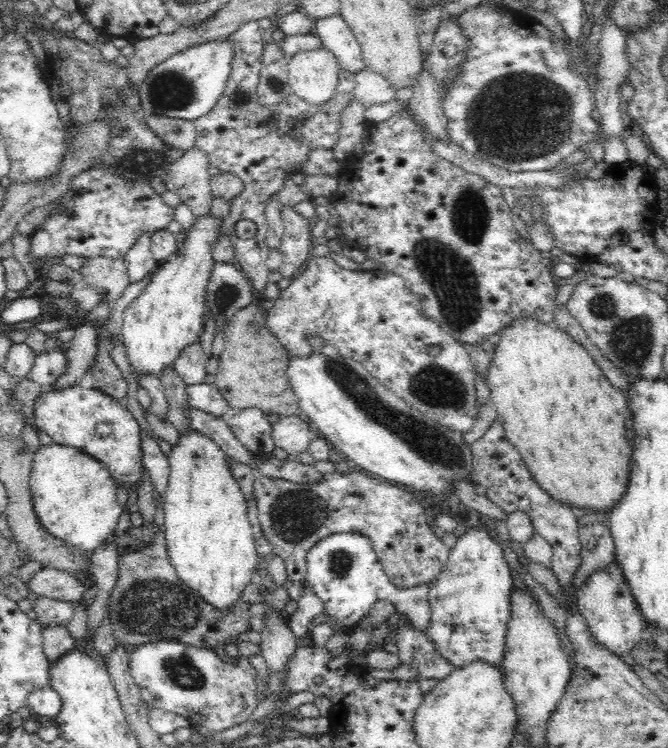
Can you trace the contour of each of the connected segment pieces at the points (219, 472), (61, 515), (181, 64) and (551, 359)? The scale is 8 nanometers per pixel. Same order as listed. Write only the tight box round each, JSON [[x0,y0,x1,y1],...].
[[162,428,259,612],[29,442,125,553],[139,38,236,120],[486,318,632,514]]

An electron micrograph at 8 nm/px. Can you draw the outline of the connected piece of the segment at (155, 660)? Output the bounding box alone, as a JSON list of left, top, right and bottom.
[129,640,258,732]

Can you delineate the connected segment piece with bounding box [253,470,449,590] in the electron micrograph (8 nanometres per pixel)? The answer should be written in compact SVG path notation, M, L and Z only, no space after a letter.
M354 470L348 474L337 471L324 473L322 480L315 483L297 483L270 476L257 476L253 483L253 498L258 505L258 519L263 536L270 541L274 555L285 560L287 577L292 582L305 579L305 558L308 552L332 534L352 532L368 537L388 579L400 590L436 581L449 557L449 549L432 532L432 527L428 526L424 502L420 502L420 498L416 498L412 490L404 490L395 482L370 477L363 470Z

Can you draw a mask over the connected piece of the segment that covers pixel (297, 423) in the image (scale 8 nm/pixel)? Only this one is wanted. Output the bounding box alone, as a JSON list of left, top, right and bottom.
[271,416,317,454]

